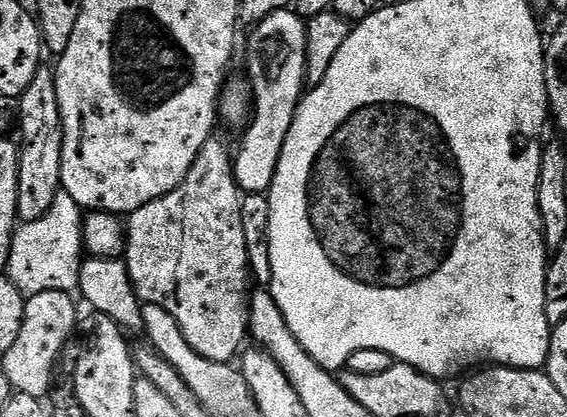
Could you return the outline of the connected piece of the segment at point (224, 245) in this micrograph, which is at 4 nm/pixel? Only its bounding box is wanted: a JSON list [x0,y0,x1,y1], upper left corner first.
[125,138,249,364]

